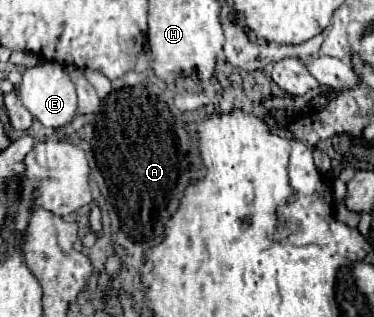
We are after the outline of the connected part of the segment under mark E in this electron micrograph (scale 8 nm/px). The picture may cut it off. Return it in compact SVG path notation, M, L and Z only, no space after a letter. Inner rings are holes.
M45 62L41 66L27 68L21 82L21 96L19 100L23 106L45 126L45 128L59 128L69 124L77 114L77 94L75 84L67 76L65 68L57 62Z

